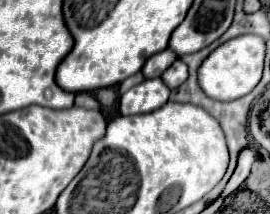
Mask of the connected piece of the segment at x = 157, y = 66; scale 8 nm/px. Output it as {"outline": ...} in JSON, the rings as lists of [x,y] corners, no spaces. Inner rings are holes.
{"outline":[[[167,48],[167,50],[151,56],[151,58],[145,62],[145,66],[143,66],[141,72],[145,74],[145,78],[159,78],[175,60],[177,60],[177,54],[175,54],[171,48]]]}

